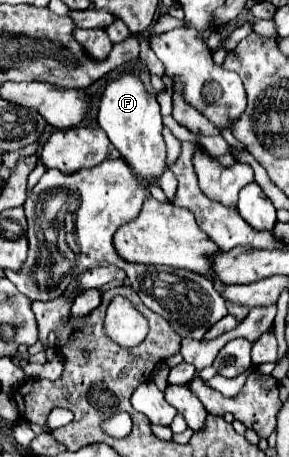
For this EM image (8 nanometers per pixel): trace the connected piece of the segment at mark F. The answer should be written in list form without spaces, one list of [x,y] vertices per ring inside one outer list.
[[[124,74],[110,82],[98,102],[96,120],[106,132],[110,142],[122,154],[122,158],[132,166],[136,176],[142,180],[156,180],[166,168],[166,146],[162,140],[162,116],[158,100],[146,90],[144,82],[136,74]]]

